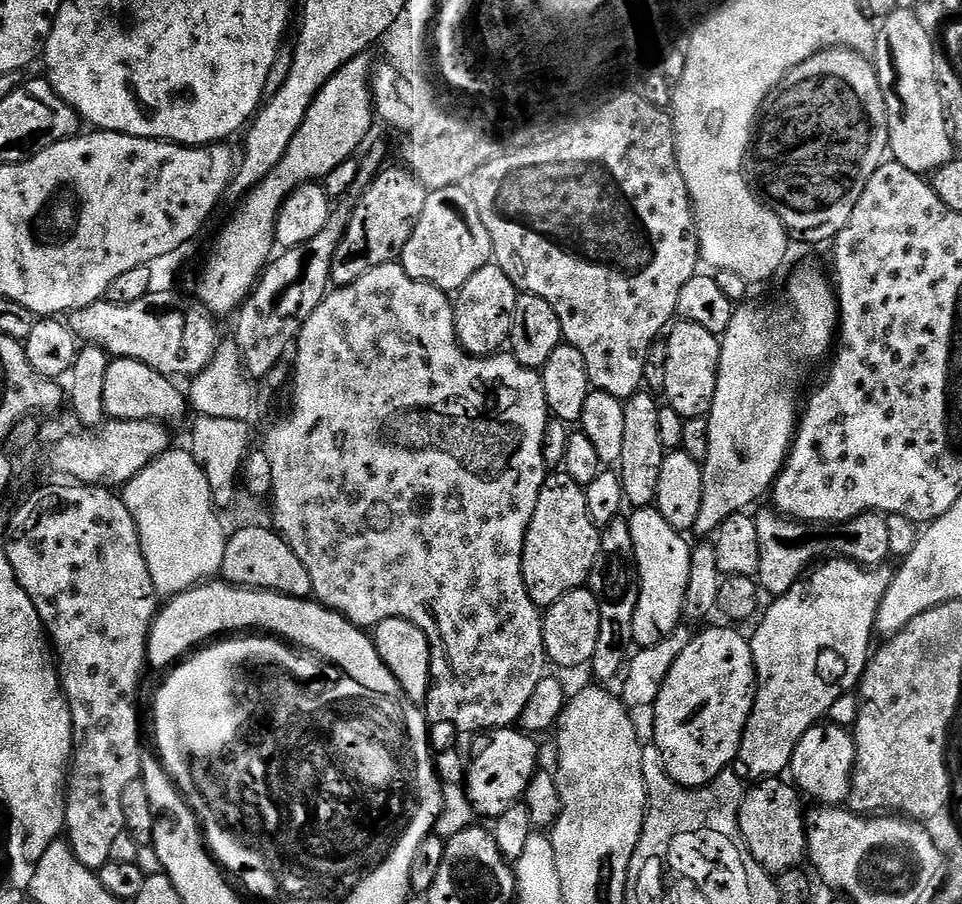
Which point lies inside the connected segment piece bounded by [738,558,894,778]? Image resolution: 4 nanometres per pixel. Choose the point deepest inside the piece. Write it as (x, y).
(811, 647)

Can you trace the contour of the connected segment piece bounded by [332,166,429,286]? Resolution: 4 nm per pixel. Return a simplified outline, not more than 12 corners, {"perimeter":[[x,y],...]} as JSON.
{"perimeter":[[385,167],[355,201],[333,285],[403,252],[429,190]]}

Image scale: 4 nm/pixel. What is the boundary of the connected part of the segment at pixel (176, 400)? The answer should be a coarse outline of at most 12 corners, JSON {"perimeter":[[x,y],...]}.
{"perimeter":[[112,358],[105,417],[180,420],[190,405],[167,376]]}

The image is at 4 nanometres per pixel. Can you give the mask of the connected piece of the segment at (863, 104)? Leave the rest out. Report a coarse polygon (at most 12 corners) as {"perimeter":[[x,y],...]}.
{"perimeter":[[827,48],[760,107],[750,184],[793,241],[888,152],[871,59]]}

